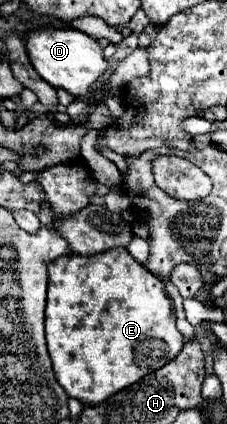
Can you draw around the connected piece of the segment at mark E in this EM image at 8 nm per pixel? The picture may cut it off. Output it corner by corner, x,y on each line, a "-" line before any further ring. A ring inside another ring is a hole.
125,248
93,256
61,256
49,264
45,334
57,382
69,398
79,400
83,406
101,404
115,392
159,370
181,352
185,342
175,328
173,300
165,292
163,280
137,264

